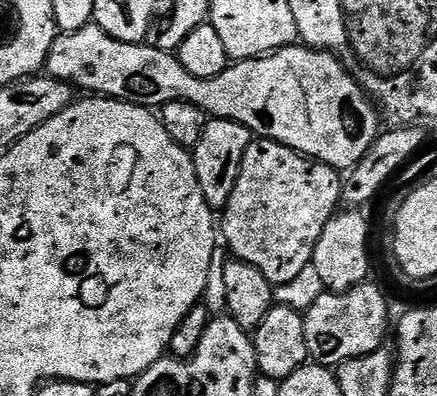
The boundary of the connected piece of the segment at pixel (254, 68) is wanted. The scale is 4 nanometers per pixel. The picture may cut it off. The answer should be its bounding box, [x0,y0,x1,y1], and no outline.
[46,25,382,173]

